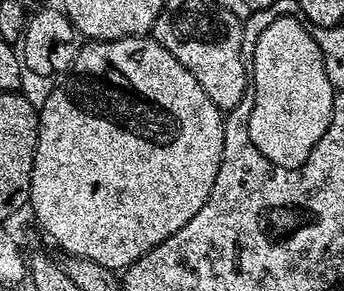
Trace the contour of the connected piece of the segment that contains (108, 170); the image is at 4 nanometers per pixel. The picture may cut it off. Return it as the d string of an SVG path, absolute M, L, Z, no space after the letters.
M131 35L112 41L88 41L81 51L75 52L71 60L71 68L60 81L44 107L39 108L40 132L34 153L34 169L30 181L30 211L36 214L40 227L61 247L68 257L89 259L98 265L119 272L126 269L134 261L138 261L150 249L154 249L166 237L178 233L202 205L206 205L206 197L210 197L210 189L214 189L214 177L218 177L218 169L222 161L224 148L224 120L220 108L206 97L206 89L194 81L194 73L174 57L159 43L155 37Z

